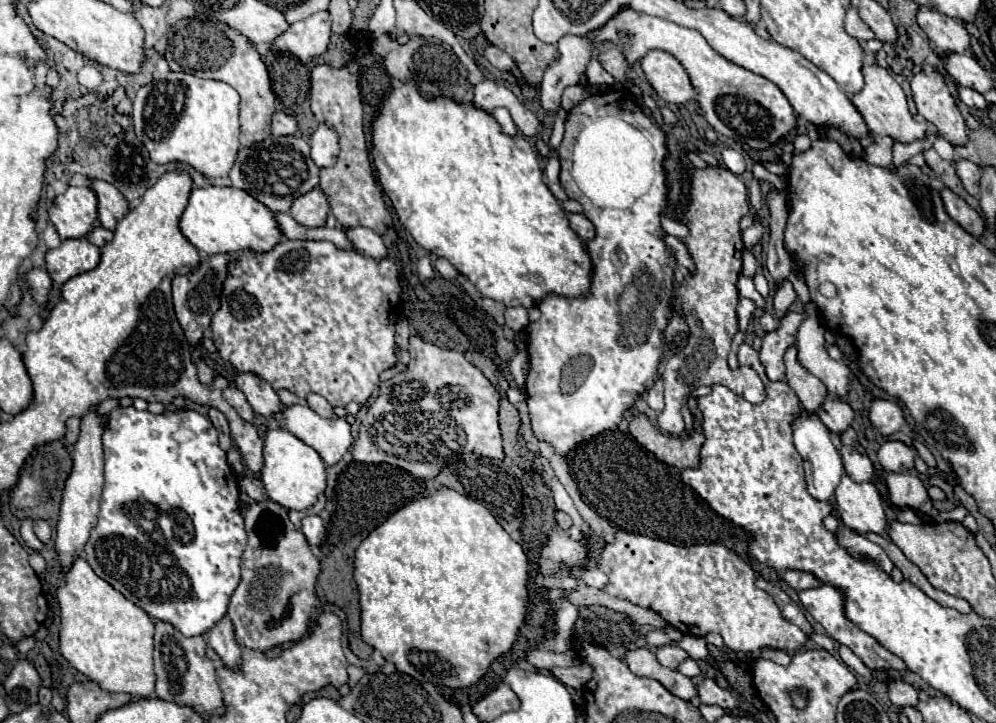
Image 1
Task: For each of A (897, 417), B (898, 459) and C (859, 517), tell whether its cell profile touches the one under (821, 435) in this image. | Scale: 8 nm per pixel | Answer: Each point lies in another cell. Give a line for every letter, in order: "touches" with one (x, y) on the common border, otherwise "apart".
A: apart
B: apart
C: touches (836, 488)

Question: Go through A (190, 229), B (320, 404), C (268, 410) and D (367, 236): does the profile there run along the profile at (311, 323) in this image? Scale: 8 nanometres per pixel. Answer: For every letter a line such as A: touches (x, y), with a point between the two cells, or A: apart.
A: touches (262, 252)
B: touches (322, 397)
C: touches (258, 377)
D: touches (368, 256)

